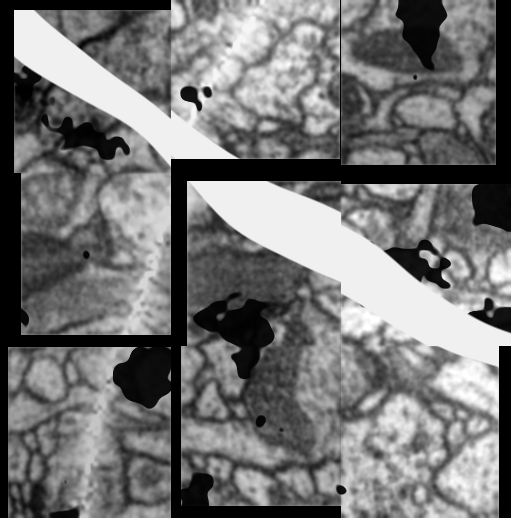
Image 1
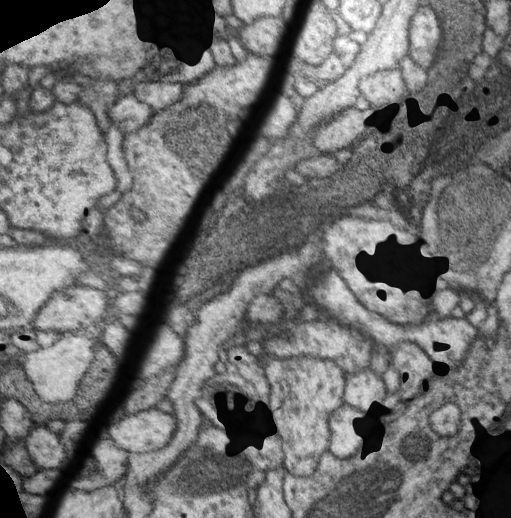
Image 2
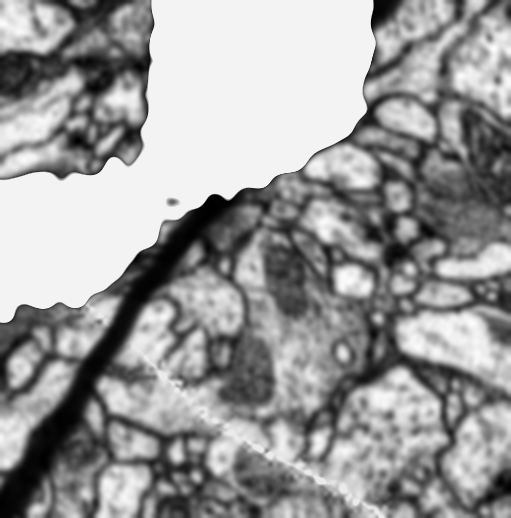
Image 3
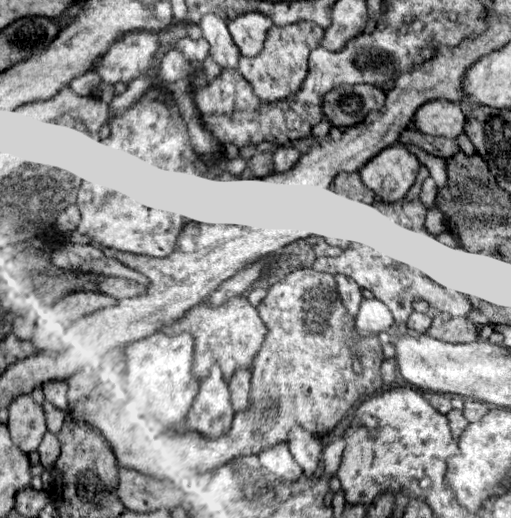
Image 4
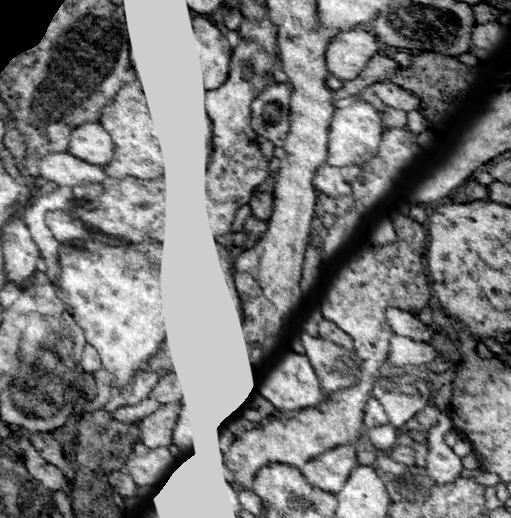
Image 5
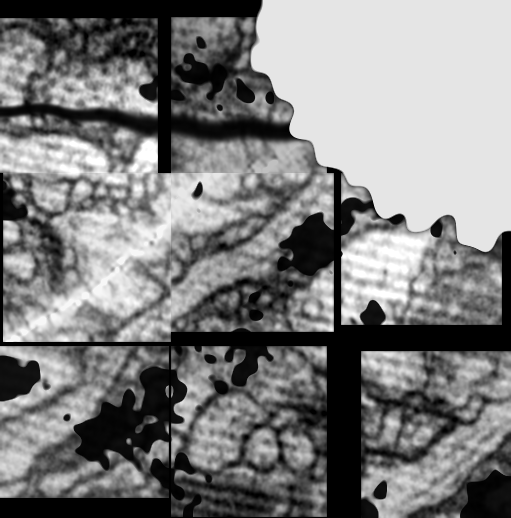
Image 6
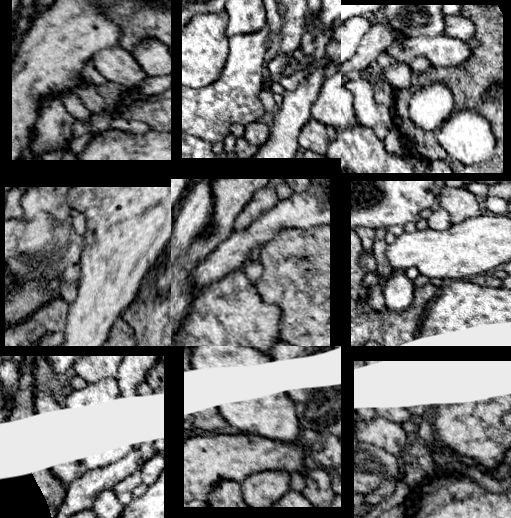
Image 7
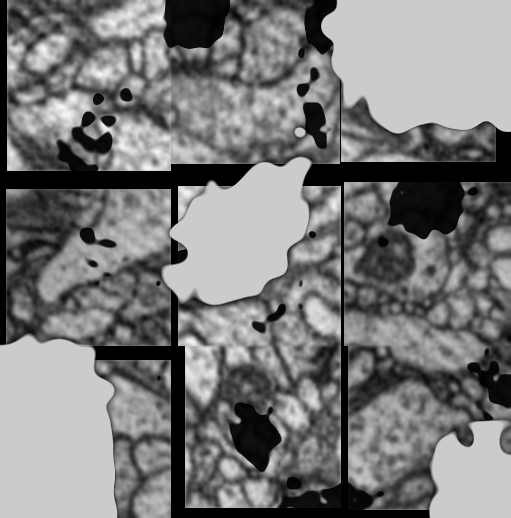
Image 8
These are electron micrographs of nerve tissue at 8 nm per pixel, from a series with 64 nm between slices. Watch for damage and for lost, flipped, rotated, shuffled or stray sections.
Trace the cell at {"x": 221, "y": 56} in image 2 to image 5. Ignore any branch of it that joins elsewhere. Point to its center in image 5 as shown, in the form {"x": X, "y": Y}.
{"x": 375, "y": 413}

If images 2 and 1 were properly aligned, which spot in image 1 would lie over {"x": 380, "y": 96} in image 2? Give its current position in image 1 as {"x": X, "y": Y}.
{"x": 56, "y": 365}

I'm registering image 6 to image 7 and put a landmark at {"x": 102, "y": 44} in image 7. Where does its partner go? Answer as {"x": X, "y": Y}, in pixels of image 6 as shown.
{"x": 299, "y": 480}

